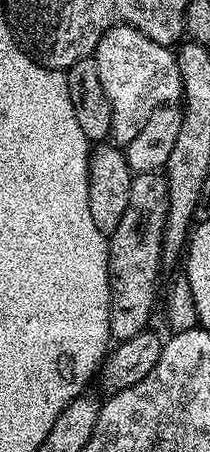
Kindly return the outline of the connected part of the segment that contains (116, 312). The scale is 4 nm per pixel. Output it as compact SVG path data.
M163 172L137 173L132 178L130 203L122 223L108 237L108 278L112 288L110 331L117 342L134 339L149 328L152 308L157 308L156 284L164 261L164 228L168 214L168 178Z

